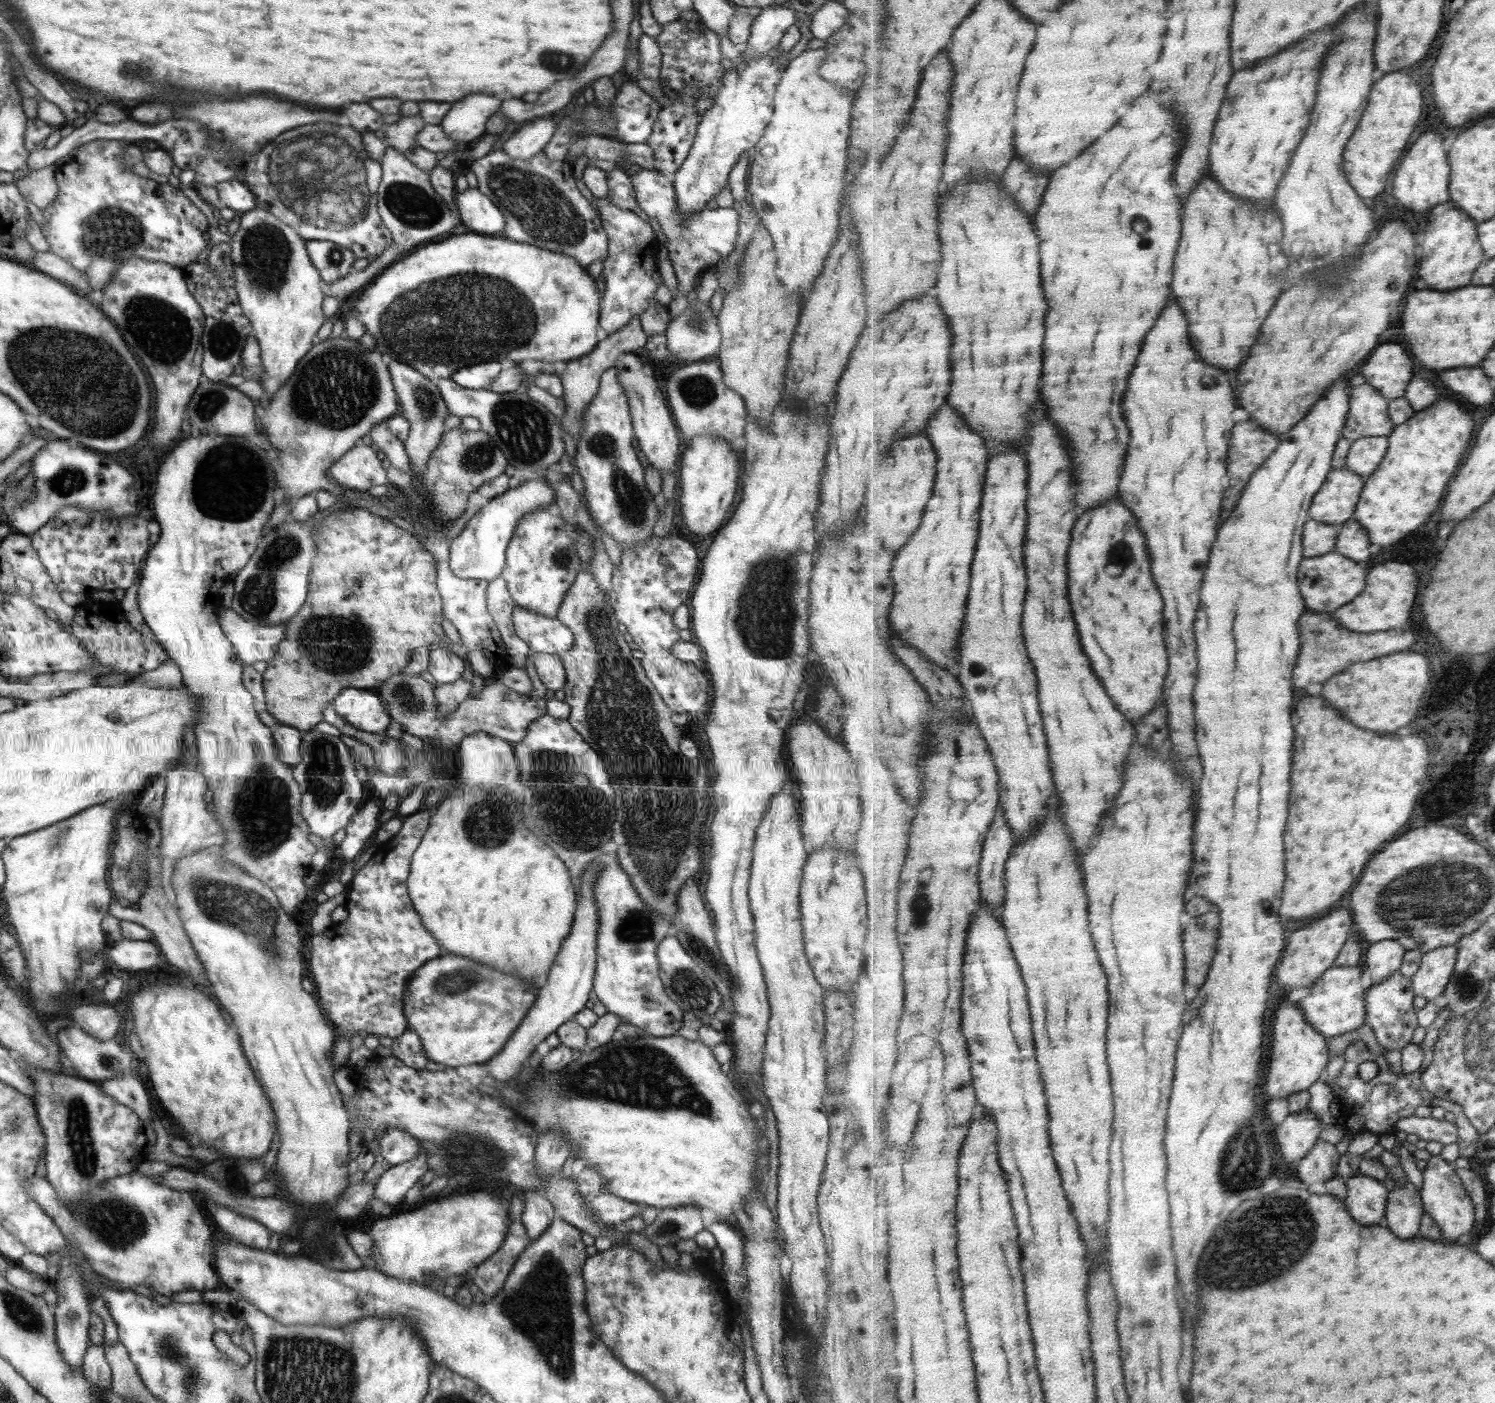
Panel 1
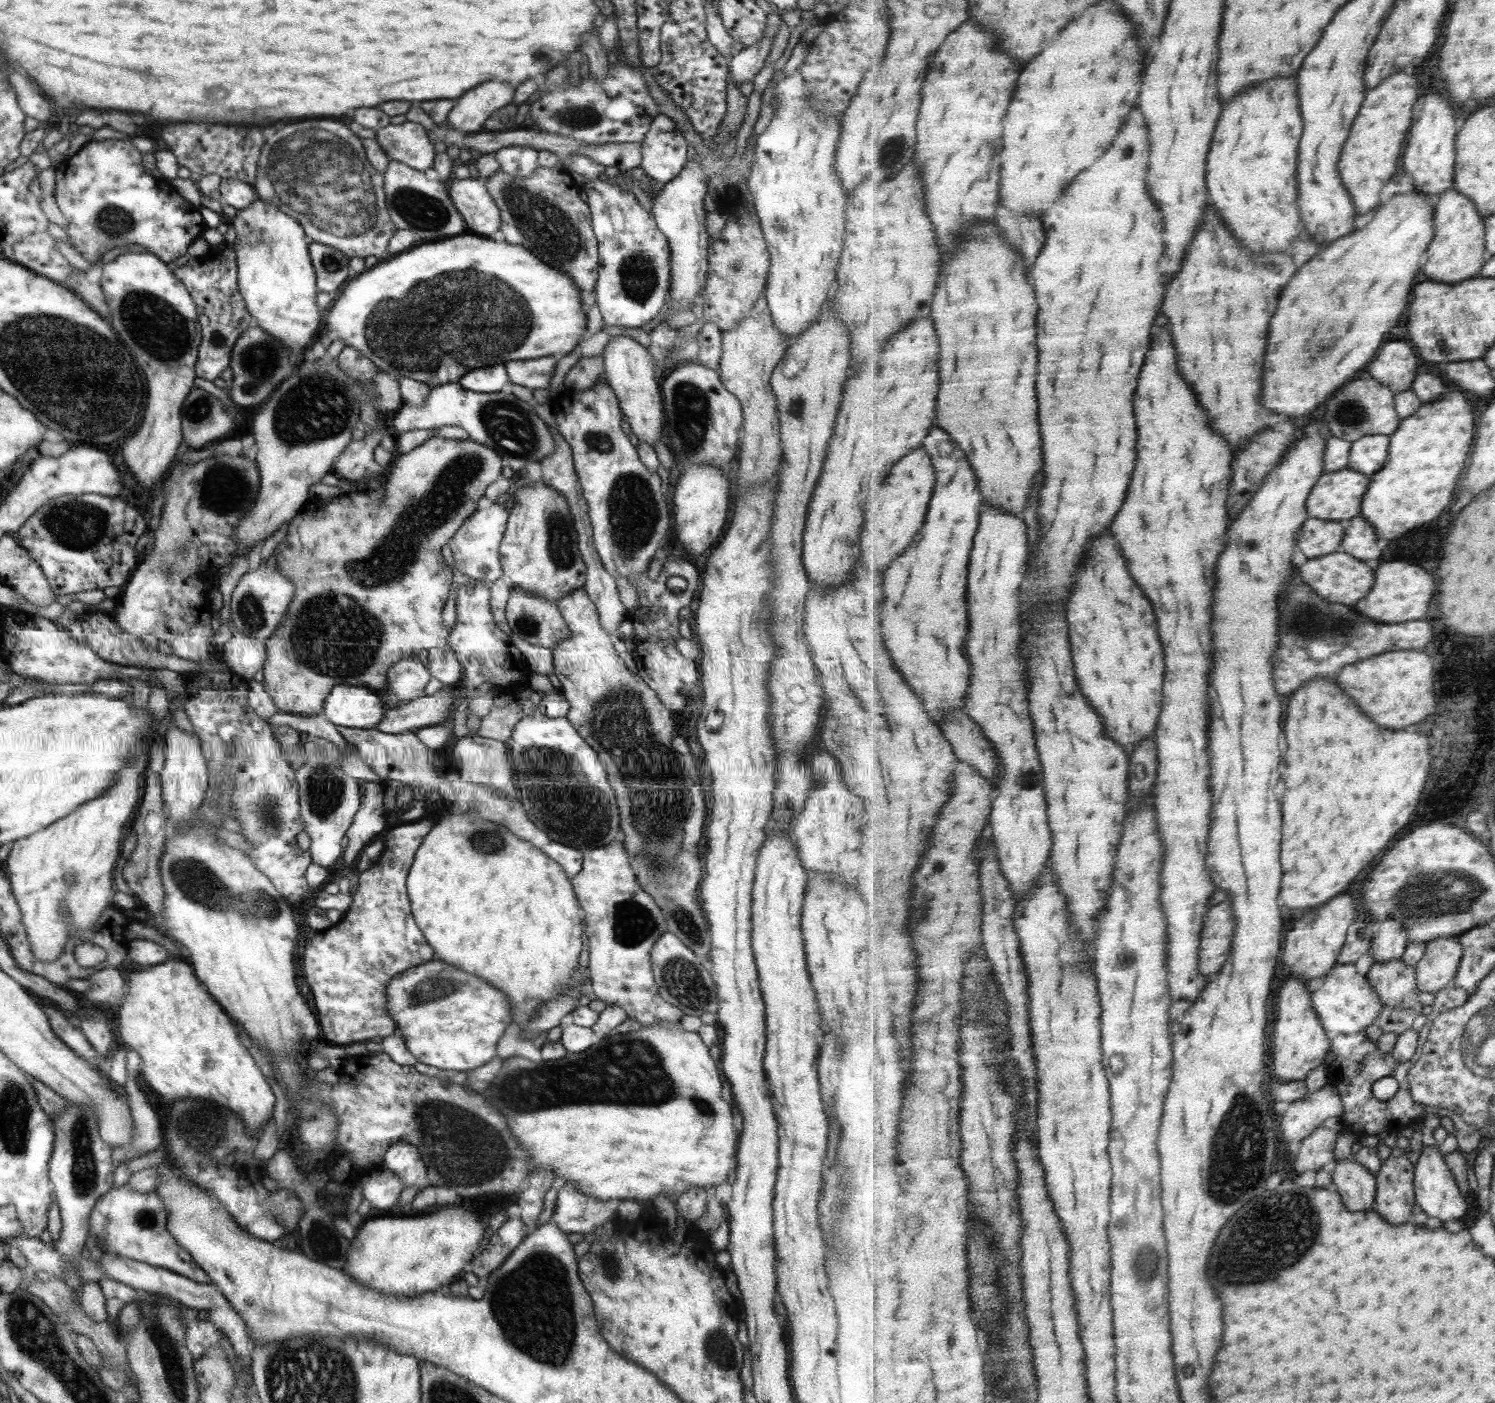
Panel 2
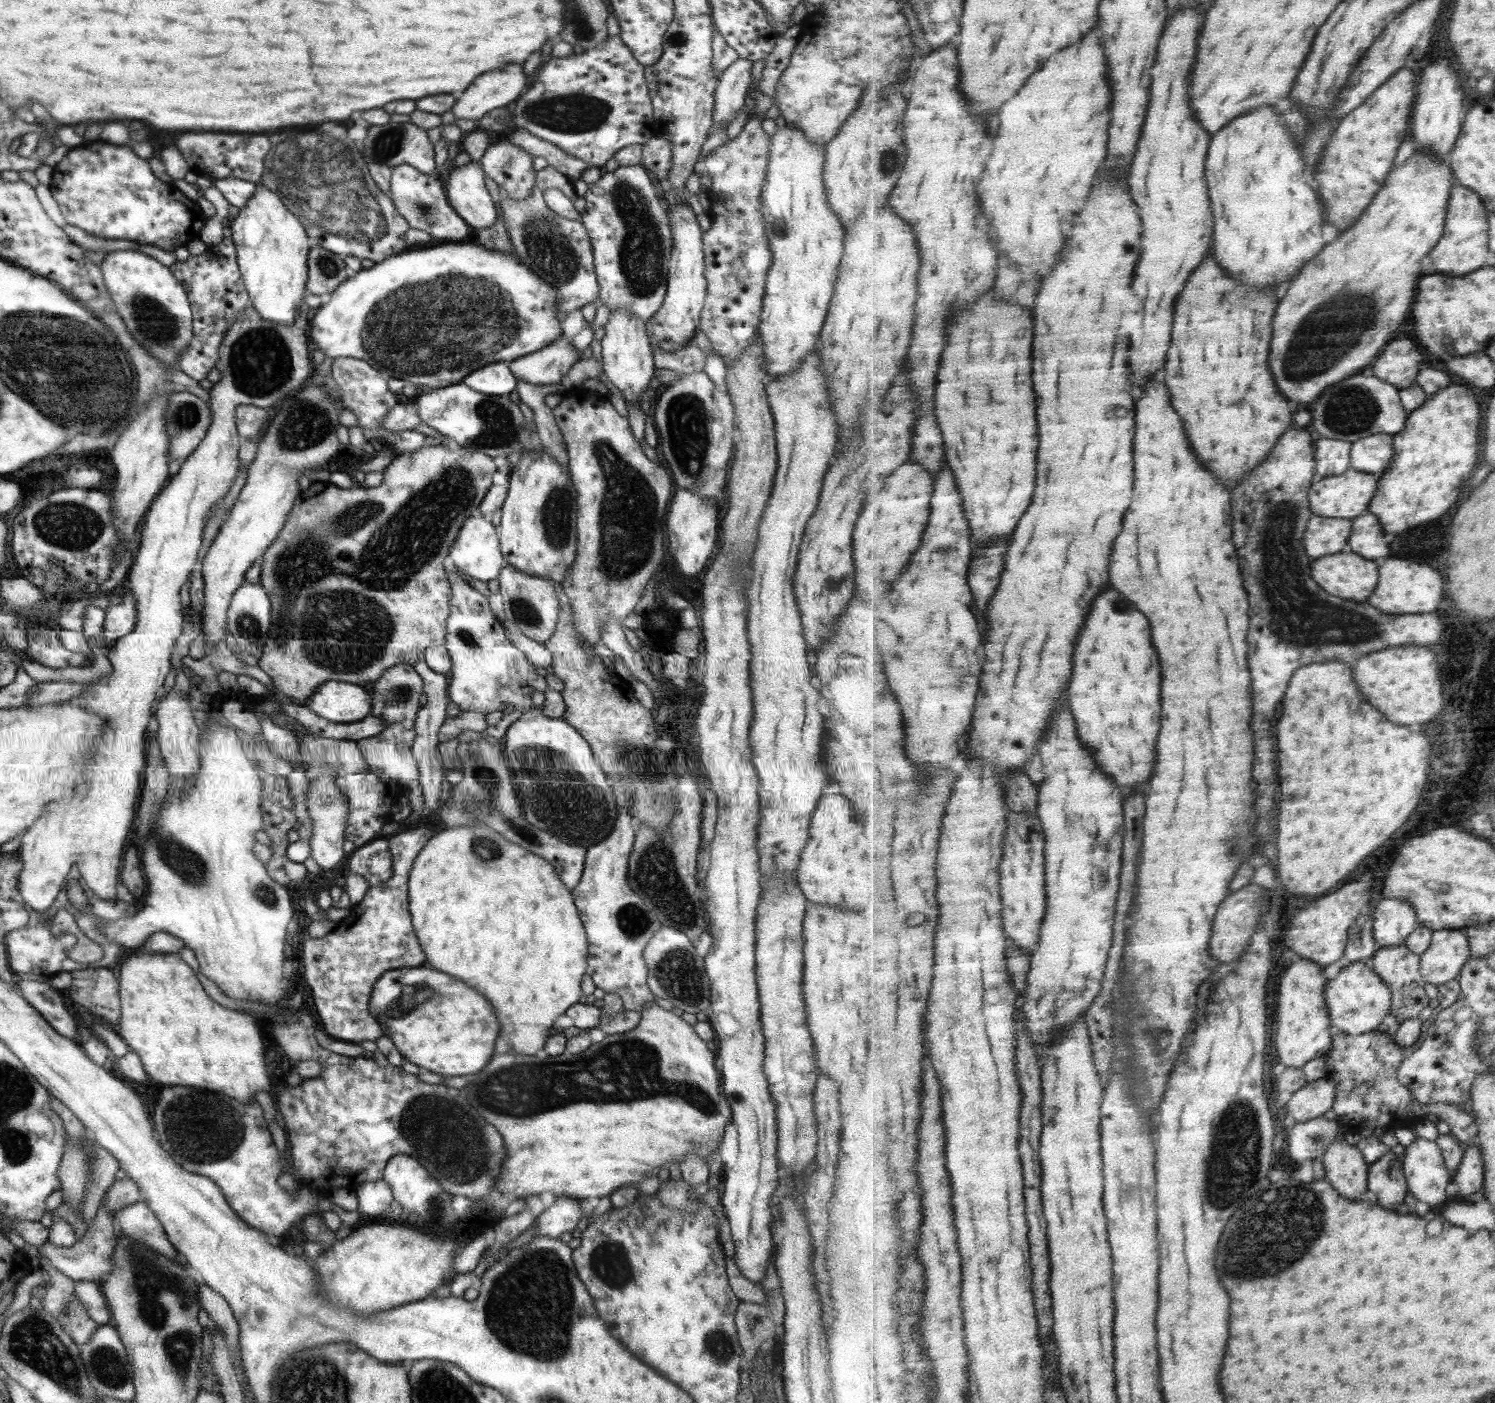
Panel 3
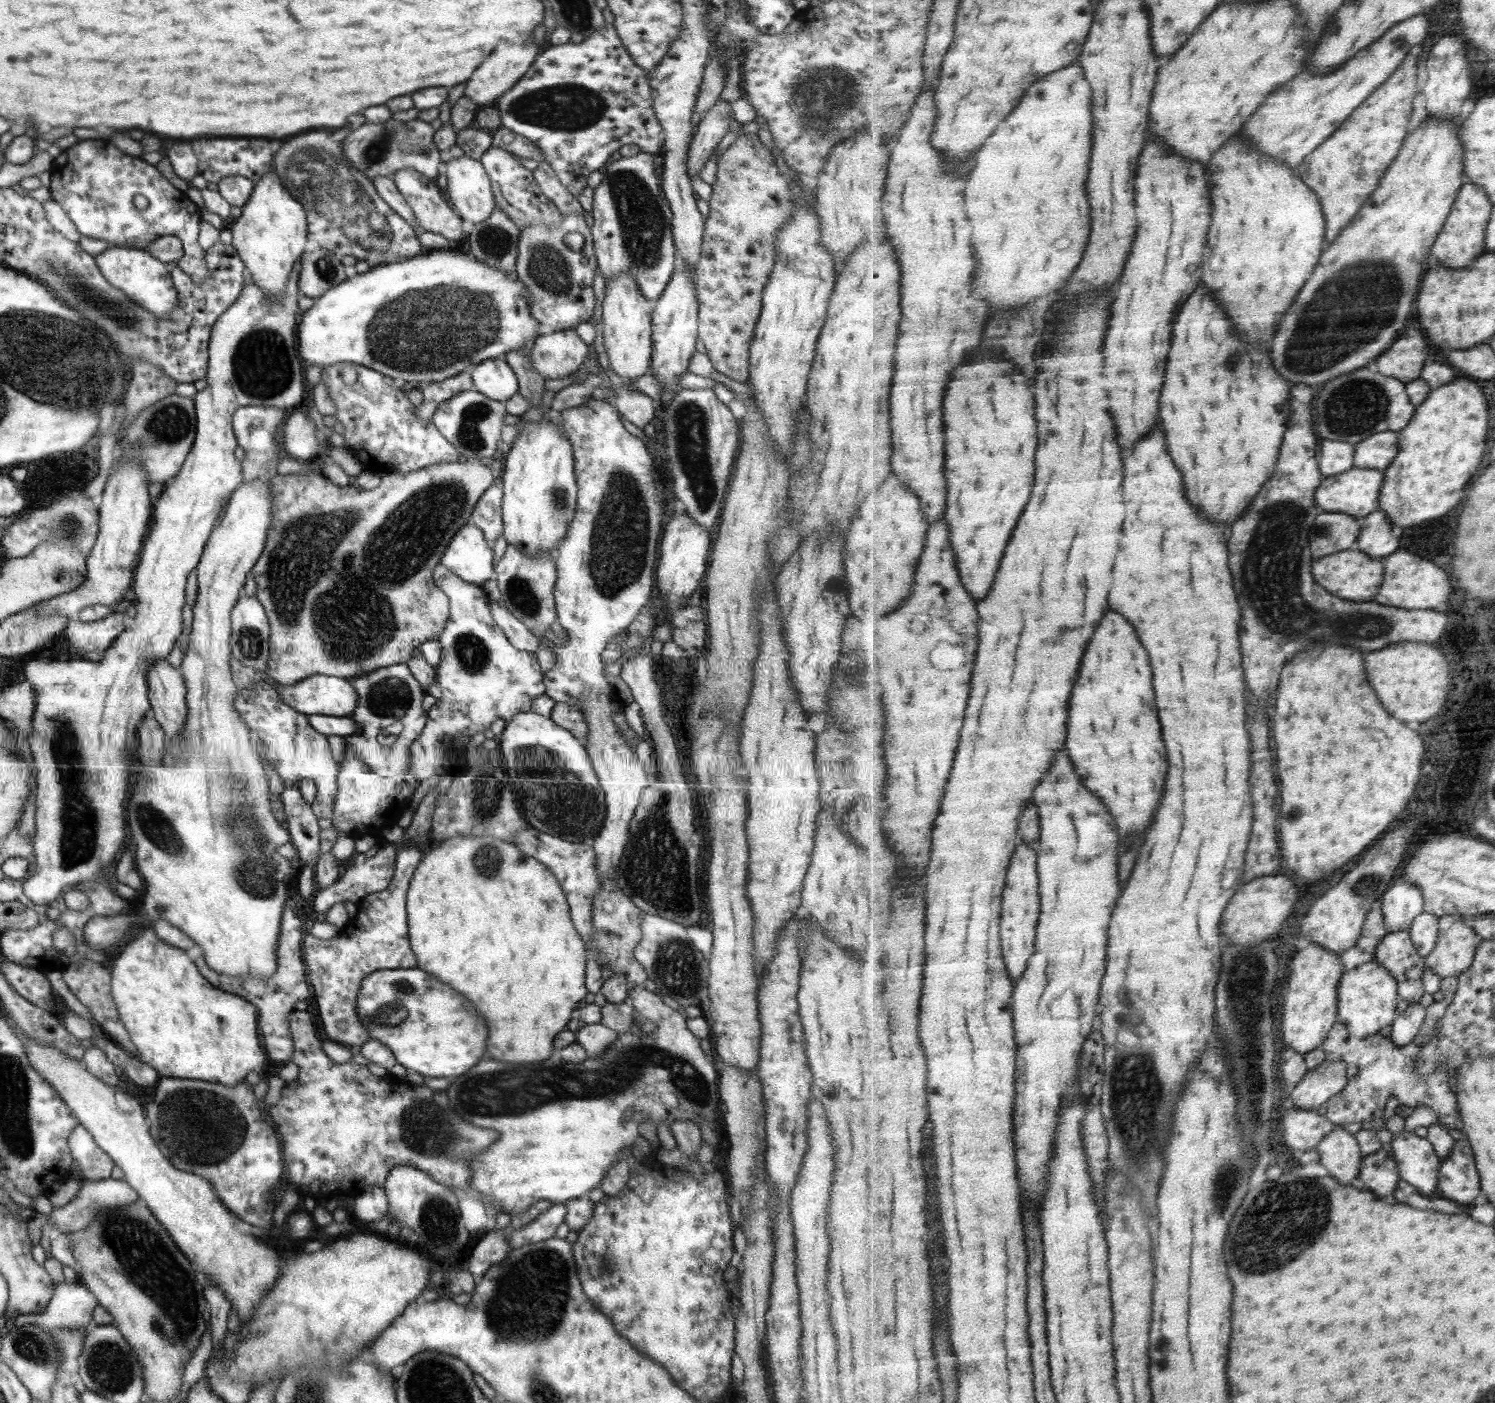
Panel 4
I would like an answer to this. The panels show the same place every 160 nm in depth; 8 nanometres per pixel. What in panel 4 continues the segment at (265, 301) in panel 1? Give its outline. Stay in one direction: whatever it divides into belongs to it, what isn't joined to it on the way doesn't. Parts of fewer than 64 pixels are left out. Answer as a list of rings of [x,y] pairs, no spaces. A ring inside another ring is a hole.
[[[274,168],[255,182],[250,198],[243,206],[243,213],[232,225],[231,232],[232,245],[245,264],[247,276],[264,293],[280,302],[284,285],[301,260],[308,234],[304,205],[285,189]]]

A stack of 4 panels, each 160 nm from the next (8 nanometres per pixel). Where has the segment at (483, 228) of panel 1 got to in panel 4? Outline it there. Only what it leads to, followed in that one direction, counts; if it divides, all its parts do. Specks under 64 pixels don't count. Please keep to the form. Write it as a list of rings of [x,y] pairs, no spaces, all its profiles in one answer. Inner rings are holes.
[[[463,155],[442,166],[442,179],[460,218],[474,224],[497,211],[490,178],[481,161]]]

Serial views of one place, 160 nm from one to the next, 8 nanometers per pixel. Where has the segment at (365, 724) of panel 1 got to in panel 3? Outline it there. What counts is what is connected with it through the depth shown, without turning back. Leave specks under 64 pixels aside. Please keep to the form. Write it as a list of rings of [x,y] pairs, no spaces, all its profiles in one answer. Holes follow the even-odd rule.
[[[327,680],[317,686],[305,705],[318,716],[335,723],[358,722],[371,714],[371,694],[364,686]]]

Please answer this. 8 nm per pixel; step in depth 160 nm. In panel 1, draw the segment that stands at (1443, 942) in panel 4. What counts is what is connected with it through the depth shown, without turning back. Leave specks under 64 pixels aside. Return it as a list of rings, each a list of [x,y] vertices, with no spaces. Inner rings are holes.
[[[1450,945],[1425,953],[1423,965],[1413,978],[1418,995],[1436,1000],[1447,992],[1455,976],[1459,952],[1459,945]]]

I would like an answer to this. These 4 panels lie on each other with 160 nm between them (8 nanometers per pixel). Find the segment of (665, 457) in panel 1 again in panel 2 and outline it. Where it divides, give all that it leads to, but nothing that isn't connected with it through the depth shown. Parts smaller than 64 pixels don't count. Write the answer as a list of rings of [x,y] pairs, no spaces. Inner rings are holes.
[[[616,336],[608,342],[603,354],[604,376],[618,397],[626,427],[636,434],[640,442],[650,446],[654,446],[658,440],[666,442],[660,368],[650,351],[628,336]]]

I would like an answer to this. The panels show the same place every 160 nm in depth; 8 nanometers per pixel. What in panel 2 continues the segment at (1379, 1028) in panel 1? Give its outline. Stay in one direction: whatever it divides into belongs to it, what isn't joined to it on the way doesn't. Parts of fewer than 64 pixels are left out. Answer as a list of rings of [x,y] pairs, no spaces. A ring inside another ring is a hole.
[[[1404,958],[1392,962],[1376,961],[1370,974],[1367,975],[1380,994],[1384,1002],[1384,1010],[1380,1015],[1376,1025],[1380,1026],[1384,1032],[1394,1032],[1397,1036],[1410,1030],[1420,1014],[1424,1014],[1422,999],[1423,990],[1420,988],[1419,974],[1416,968],[1411,967]]]

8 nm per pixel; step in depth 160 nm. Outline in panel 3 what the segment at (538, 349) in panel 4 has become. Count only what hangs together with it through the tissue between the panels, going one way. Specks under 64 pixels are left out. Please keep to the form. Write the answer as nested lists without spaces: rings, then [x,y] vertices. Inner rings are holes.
[[[560,336],[544,349],[518,357],[508,365],[517,380],[536,386],[560,384],[581,358],[574,349],[576,346],[572,346],[572,341]]]

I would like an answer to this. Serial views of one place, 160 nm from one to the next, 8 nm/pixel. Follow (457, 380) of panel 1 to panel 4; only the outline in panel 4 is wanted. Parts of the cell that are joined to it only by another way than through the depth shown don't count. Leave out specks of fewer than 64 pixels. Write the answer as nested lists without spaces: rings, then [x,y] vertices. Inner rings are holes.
[[[504,358],[480,362],[471,378],[476,391],[495,401],[505,402],[519,392],[518,378]]]

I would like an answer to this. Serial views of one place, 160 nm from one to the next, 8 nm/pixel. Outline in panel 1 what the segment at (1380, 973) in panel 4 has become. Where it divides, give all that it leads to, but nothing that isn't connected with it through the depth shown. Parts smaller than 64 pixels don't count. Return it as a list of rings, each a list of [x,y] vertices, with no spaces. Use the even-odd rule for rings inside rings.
[[[1335,965],[1313,986],[1313,993],[1299,1004],[1308,1020],[1327,1038],[1354,1032],[1367,1024],[1368,1005],[1365,966],[1345,967]]]

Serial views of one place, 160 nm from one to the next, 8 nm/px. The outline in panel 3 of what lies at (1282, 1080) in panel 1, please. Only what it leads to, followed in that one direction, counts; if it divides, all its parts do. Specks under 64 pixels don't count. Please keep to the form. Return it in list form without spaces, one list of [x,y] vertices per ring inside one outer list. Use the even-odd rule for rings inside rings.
[[[1301,958],[1284,972],[1278,1003],[1278,1018],[1274,1032],[1278,1063],[1302,1068],[1324,1057],[1334,1046],[1335,1028],[1327,1001],[1327,976],[1320,963]]]

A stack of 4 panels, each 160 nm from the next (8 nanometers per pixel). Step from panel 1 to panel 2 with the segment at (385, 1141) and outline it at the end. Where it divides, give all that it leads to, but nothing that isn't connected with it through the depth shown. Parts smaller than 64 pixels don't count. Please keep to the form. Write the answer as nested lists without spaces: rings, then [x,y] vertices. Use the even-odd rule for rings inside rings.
[[[394,1142],[383,1156],[384,1166],[393,1171],[402,1181],[404,1188],[422,1188],[429,1185],[428,1168],[424,1164],[421,1152],[407,1142]]]

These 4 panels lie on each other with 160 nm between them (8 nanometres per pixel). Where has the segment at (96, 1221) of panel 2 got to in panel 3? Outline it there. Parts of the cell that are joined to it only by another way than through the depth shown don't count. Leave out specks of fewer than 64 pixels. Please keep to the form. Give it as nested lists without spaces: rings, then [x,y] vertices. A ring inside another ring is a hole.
[[[144,1200],[136,1204],[125,1206],[112,1214],[114,1224],[118,1224],[118,1231],[129,1236],[132,1240],[164,1254],[170,1260],[180,1262],[182,1267],[188,1268],[188,1263],[175,1249],[165,1233],[159,1218],[150,1210]]]

